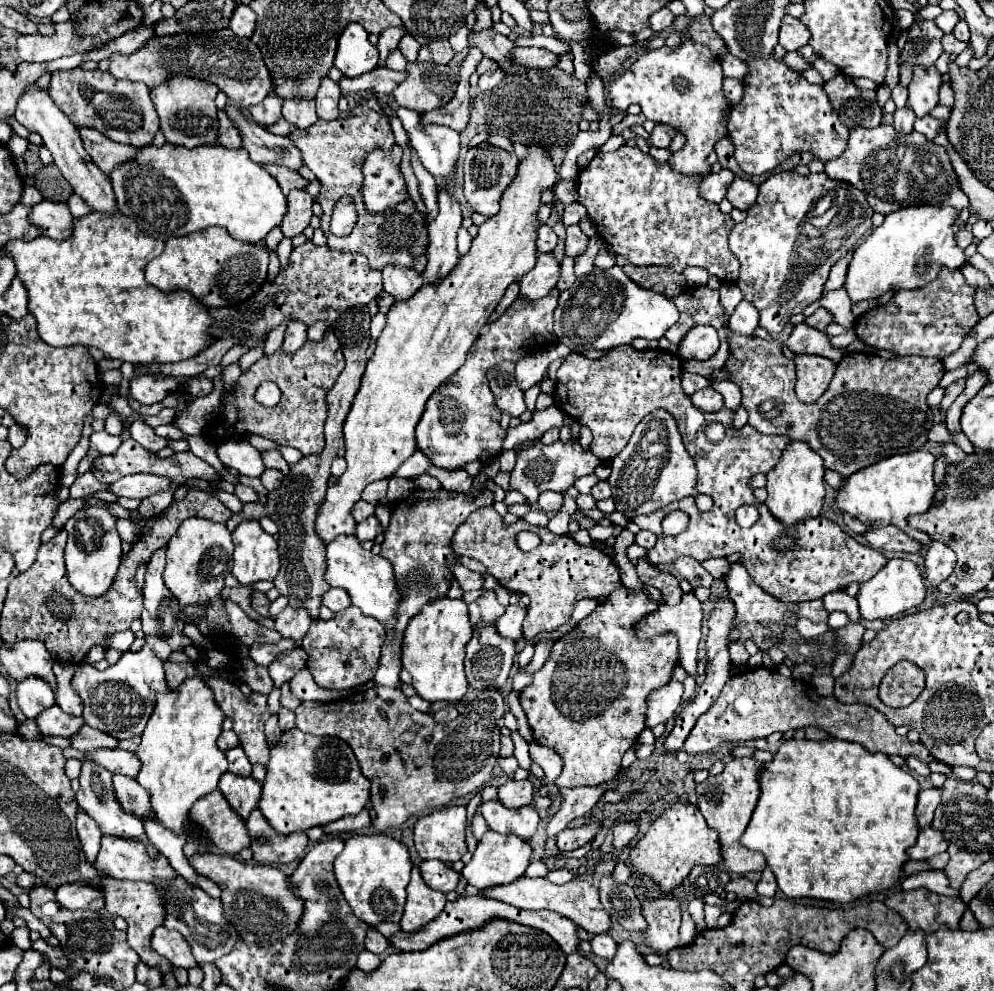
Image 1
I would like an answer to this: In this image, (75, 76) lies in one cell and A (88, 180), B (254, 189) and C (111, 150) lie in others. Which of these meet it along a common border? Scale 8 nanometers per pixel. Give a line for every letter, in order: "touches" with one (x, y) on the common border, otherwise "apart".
A: touches (60, 109)
B: touches (144, 145)
C: touches (106, 136)

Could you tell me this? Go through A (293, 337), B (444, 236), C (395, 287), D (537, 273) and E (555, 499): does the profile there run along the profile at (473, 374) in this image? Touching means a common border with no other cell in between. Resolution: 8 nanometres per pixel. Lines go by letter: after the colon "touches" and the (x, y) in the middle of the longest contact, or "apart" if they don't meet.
A: apart
B: apart
C: apart
D: touches (537, 298)
E: apart

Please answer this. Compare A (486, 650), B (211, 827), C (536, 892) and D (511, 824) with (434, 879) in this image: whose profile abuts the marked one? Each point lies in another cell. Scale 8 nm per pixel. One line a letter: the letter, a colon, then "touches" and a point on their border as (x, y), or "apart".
A: apart
B: apart
C: apart
D: apart

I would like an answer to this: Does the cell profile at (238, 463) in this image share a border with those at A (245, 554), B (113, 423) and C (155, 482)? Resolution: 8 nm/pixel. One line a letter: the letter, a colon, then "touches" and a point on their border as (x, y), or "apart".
A: apart
B: apart
C: apart

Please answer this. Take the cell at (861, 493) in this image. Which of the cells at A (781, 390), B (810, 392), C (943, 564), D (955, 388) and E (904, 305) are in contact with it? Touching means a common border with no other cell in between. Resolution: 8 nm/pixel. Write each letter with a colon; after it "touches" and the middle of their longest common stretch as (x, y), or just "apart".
A: touches (885, 458)
B: apart
C: touches (928, 549)
D: apart
E: apart

